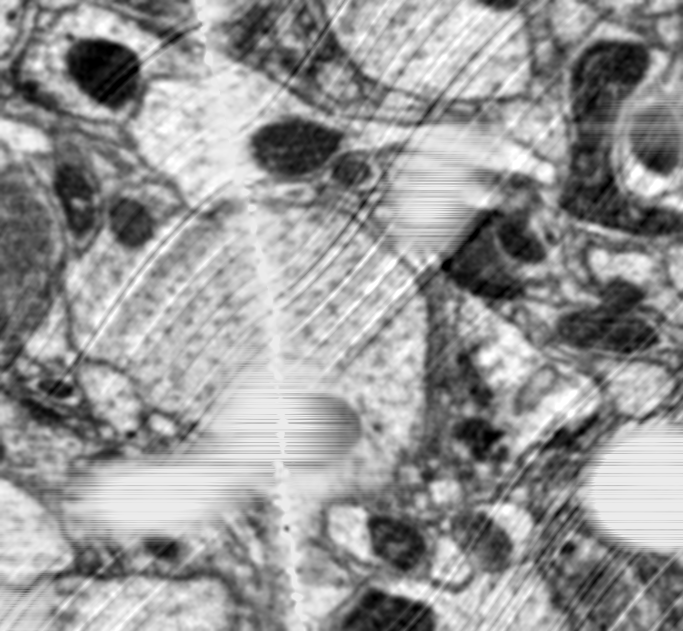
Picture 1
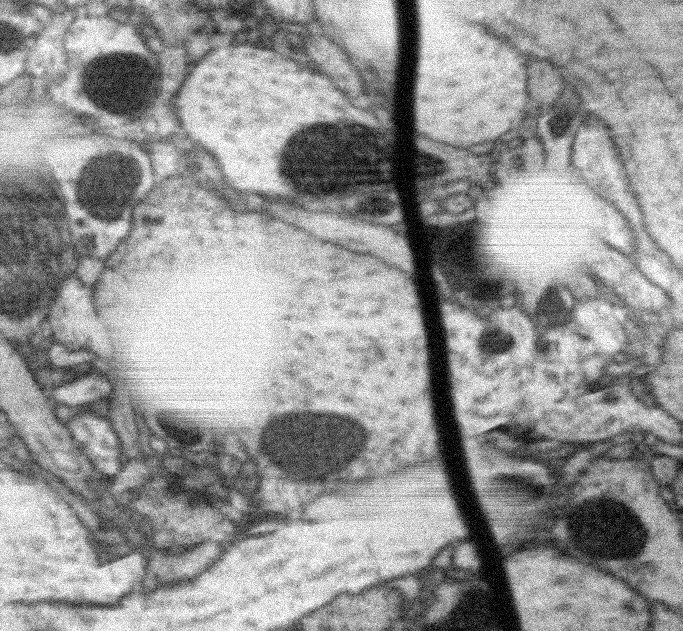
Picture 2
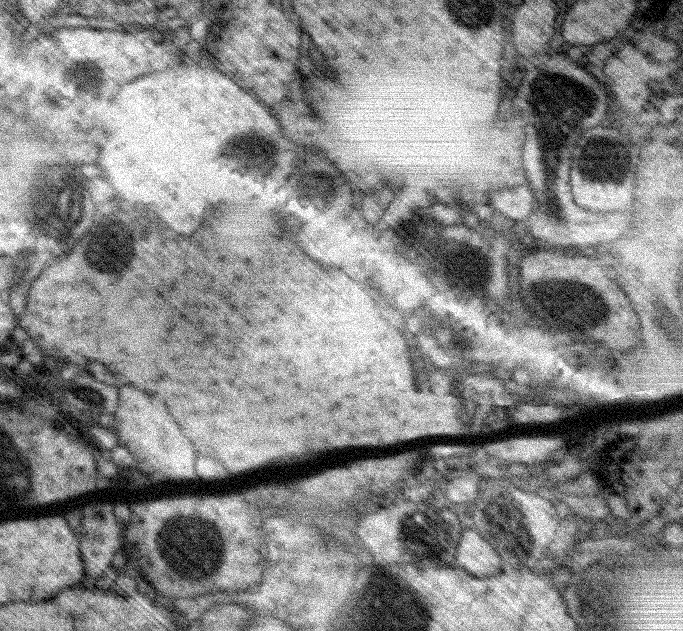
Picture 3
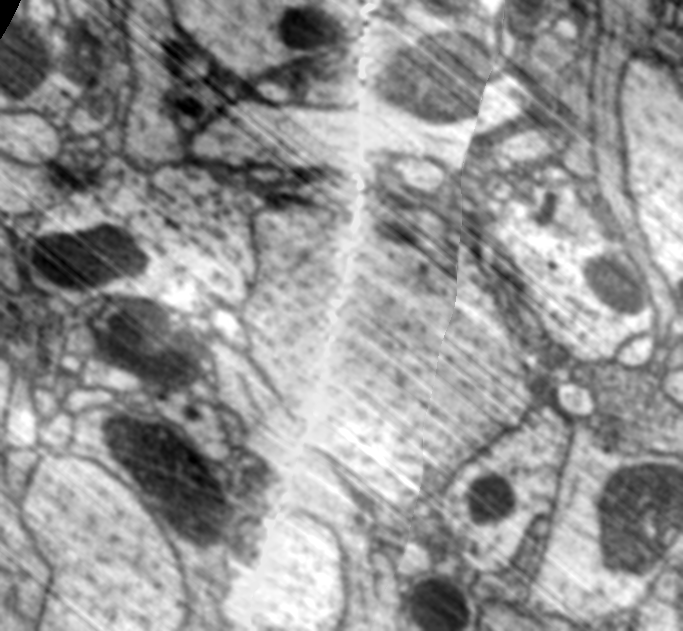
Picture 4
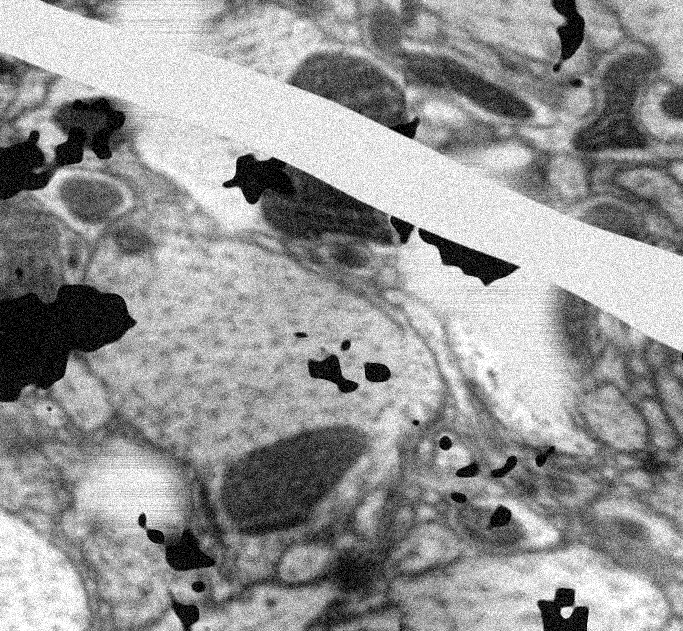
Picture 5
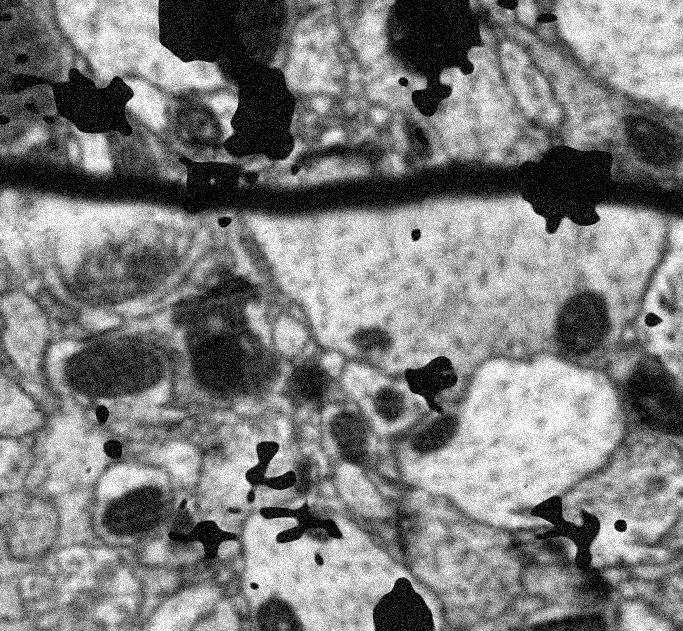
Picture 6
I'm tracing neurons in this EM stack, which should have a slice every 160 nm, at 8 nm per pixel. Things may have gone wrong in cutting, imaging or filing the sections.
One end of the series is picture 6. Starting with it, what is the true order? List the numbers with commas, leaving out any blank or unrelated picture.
6, 3, 1, 5, 2, 4

